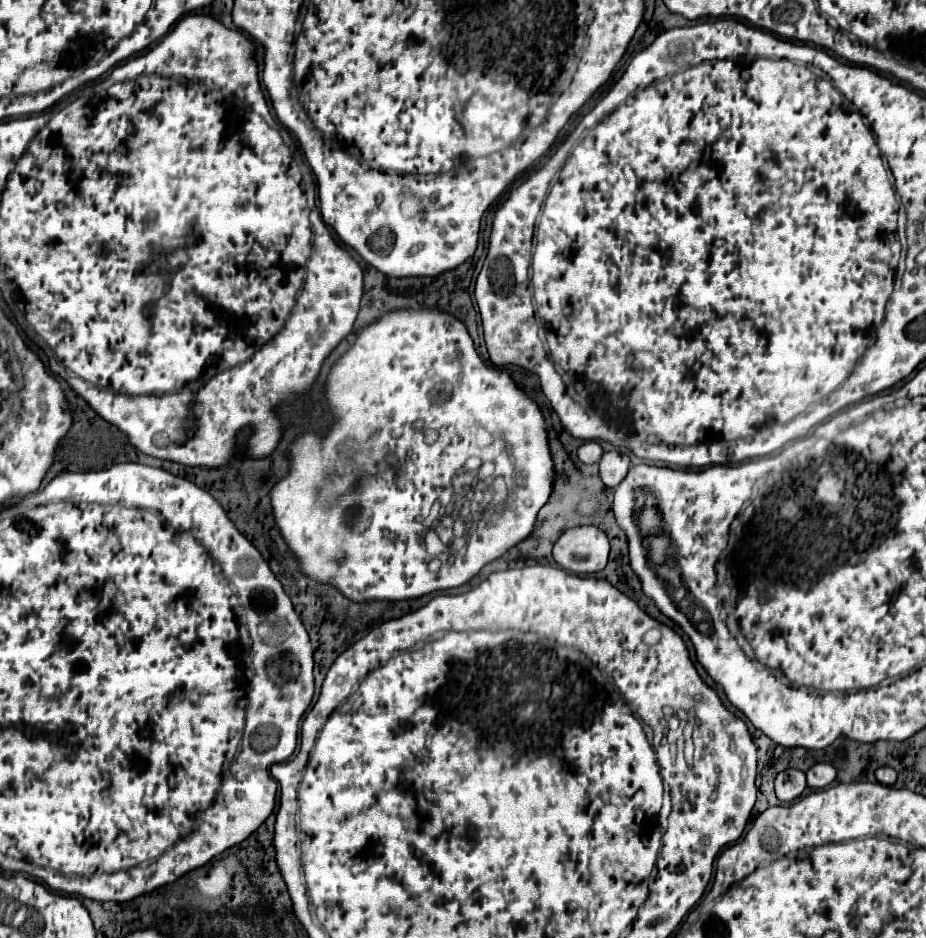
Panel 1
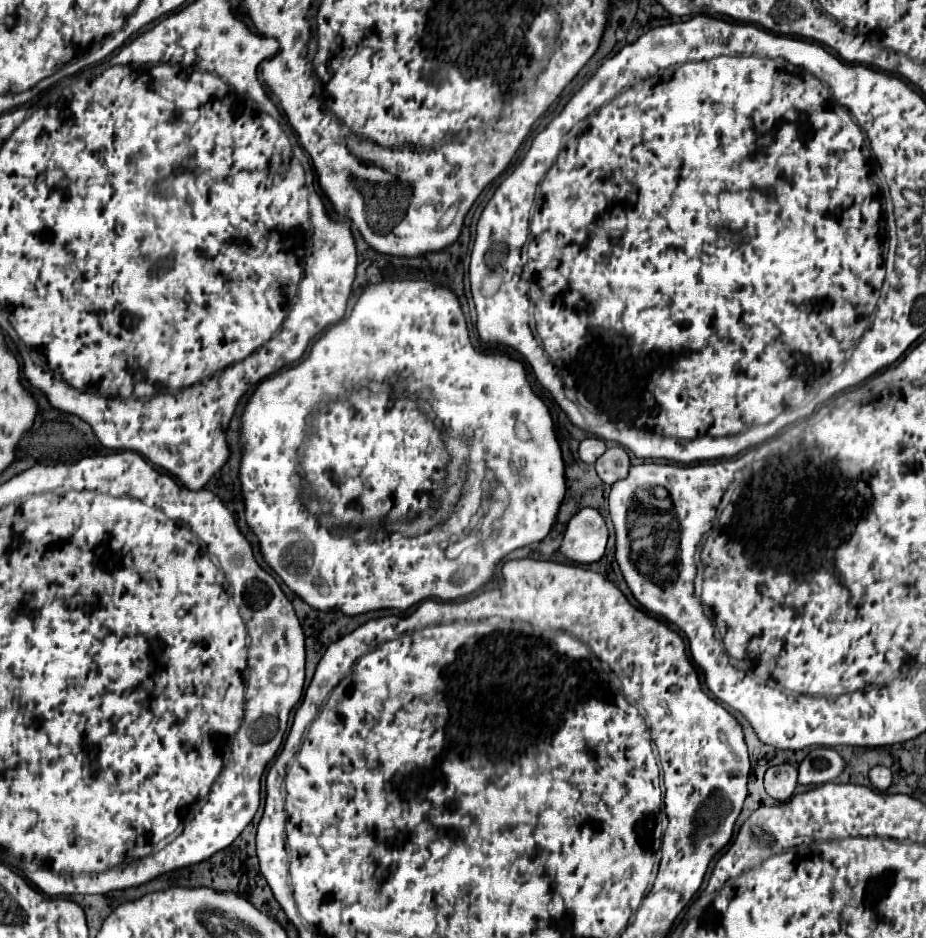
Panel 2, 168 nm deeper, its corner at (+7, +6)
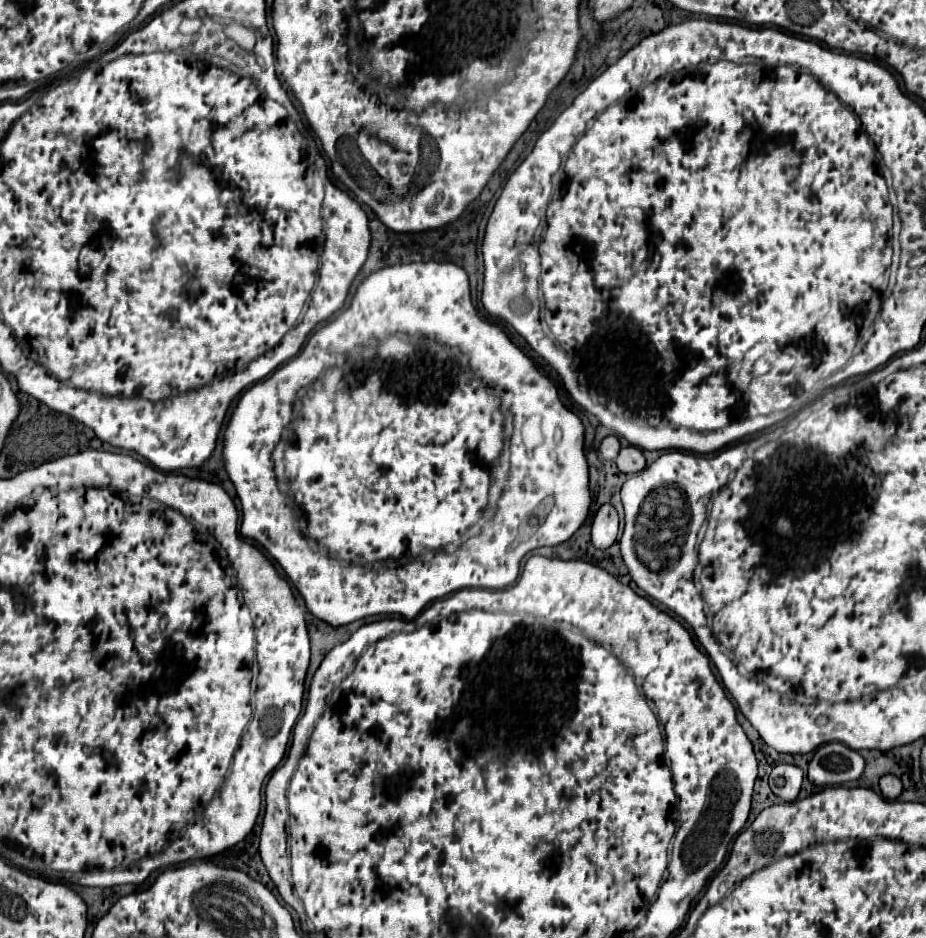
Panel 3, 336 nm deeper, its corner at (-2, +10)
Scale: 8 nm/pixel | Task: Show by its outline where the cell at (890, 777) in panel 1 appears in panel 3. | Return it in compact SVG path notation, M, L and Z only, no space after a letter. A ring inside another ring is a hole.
M885 775L879 781L879 789L881 789L881 795L885 799L893 801L893 799L897 799L901 795L901 781L895 775Z

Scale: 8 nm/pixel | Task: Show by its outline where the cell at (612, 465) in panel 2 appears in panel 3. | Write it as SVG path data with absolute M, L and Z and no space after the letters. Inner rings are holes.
M633 445L623 447L617 457L617 467L623 473L639 473L645 467L645 457L643 457L641 449L633 447Z

